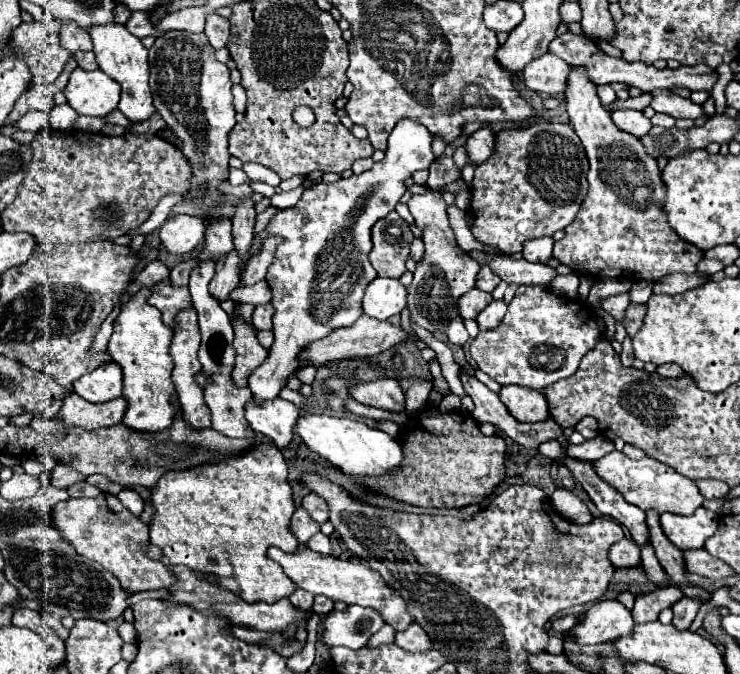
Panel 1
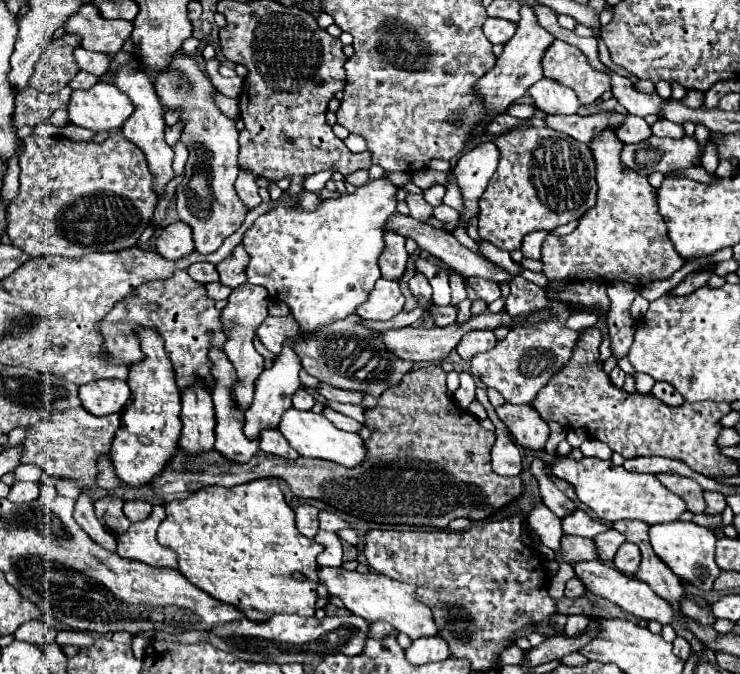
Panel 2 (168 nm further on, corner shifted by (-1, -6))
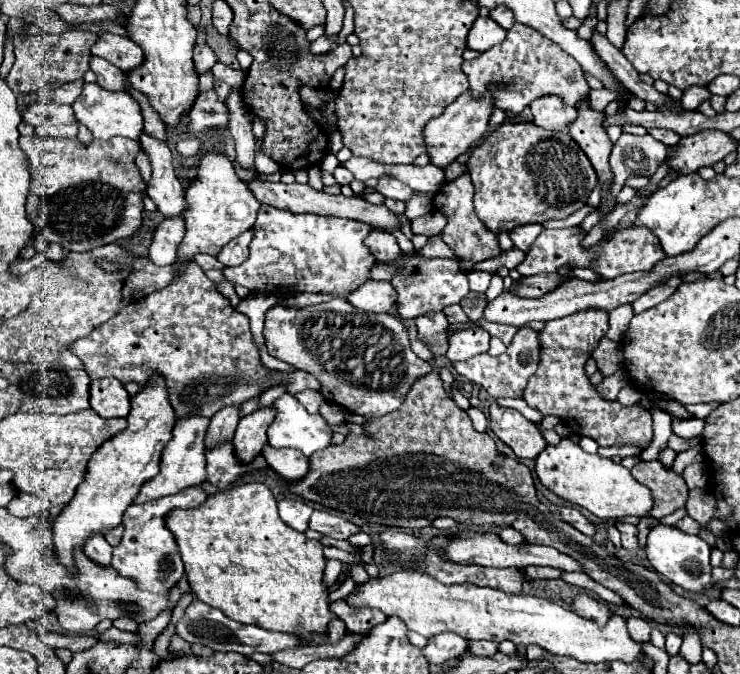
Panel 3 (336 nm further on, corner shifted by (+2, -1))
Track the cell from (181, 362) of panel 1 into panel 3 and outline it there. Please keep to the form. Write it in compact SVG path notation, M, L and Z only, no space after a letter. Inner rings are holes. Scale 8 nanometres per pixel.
M190 416L190 418L182 418L176 422L174 432L172 432L172 440L168 442L168 446L164 448L162 454L162 464L160 464L160 474L156 474L156 478L152 478L152 482L146 482L140 488L140 494L136 496L136 504L144 504L148 500L156 500L168 494L176 494L188 486L194 484L202 484L206 480L206 448L204 448L204 438L206 438L206 428L208 428L208 418L202 416Z

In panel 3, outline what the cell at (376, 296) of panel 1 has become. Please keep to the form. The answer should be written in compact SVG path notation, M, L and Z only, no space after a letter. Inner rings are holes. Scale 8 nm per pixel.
M368 280L364 286L358 286L348 294L348 302L364 312L388 312L396 302L396 290L390 286L390 282L376 282Z

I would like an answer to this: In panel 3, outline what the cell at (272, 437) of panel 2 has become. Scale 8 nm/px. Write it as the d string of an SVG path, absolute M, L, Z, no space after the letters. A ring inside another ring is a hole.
M264 446L262 456L266 458L268 466L280 476L280 480L284 480L288 484L298 482L300 478L304 478L304 474L308 474L310 460L308 460L308 456L304 456L300 452Z

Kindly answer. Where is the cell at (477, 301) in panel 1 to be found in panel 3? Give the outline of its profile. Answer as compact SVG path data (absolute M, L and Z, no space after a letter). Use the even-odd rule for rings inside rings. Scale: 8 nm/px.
M430 312L416 318L416 328L418 328L418 340L424 342L436 358L446 354L448 320L444 312Z

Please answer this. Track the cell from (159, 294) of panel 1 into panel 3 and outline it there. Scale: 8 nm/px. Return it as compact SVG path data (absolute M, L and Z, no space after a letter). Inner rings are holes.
M190 262L184 274L164 290L130 302L116 318L100 324L68 348L82 360L92 380L114 376L122 384L136 382L144 388L154 374L162 376L176 418L192 414L212 418L224 406L240 406L276 384L286 386L288 394L308 388L320 390L318 380L308 372L278 372L262 364L248 316L236 312L216 292L214 282L206 278L196 262Z

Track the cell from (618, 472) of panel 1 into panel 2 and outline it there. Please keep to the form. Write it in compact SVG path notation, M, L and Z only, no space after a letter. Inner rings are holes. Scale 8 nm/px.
M557 457L555 463L551 465L551 471L557 477L575 485L577 497L587 507L591 507L601 519L605 519L609 523L619 521L619 519L637 519L637 521L645 521L649 525L671 523L671 521L677 521L687 511L683 499L679 499L679 495L675 495L673 491L667 491L663 487L663 483L659 483L657 475L631 473L625 467L613 465L611 459L603 461L603 459L595 459L595 457L591 457L591 459L583 457L581 461L573 461L573 459Z

